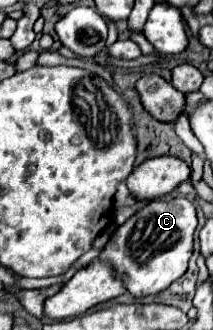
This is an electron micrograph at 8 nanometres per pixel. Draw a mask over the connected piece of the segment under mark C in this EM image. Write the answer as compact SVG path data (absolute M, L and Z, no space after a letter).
M177 196L171 200L155 200L147 204L143 210L139 210L135 216L131 216L123 226L117 228L117 232L111 236L107 246L101 252L101 260L109 260L115 270L123 276L127 292L131 292L137 298L157 294L165 290L169 284L173 284L177 278L181 278L187 272L187 262L193 254L193 232L197 228L197 216L195 206L185 196Z

